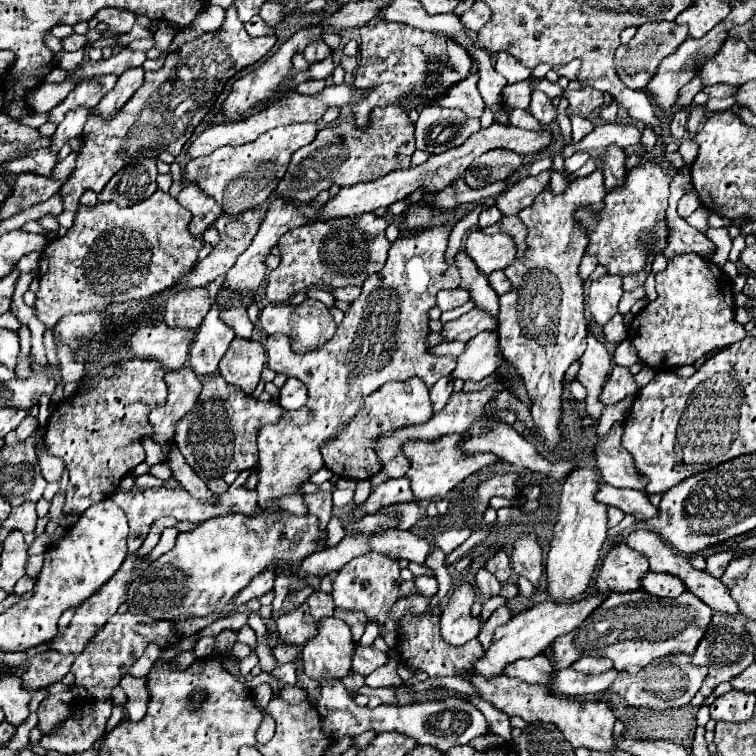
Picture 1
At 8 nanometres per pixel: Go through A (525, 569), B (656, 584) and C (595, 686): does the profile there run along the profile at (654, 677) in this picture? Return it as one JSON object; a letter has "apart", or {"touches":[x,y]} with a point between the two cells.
{"A":"apart","B":"apart","C":{"touches":[614,680]}}

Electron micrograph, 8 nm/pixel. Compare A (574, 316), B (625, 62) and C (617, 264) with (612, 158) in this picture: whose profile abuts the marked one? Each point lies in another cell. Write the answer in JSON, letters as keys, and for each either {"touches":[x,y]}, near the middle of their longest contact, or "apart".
{"A":{"touches":[603,179]},"B":"apart","C":{"touches":[623,183]}}

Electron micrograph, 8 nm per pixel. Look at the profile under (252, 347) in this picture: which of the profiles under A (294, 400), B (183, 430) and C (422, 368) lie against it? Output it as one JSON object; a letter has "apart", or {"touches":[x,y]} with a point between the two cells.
{"A":"apart","B":{"touches":[233,384]},"C":{"touches":[265,353]}}

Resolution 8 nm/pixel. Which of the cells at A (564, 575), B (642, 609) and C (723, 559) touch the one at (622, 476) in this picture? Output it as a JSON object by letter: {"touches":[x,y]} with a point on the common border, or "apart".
{"A":{"touches":[598,472]},"B":"apart","C":"apart"}

